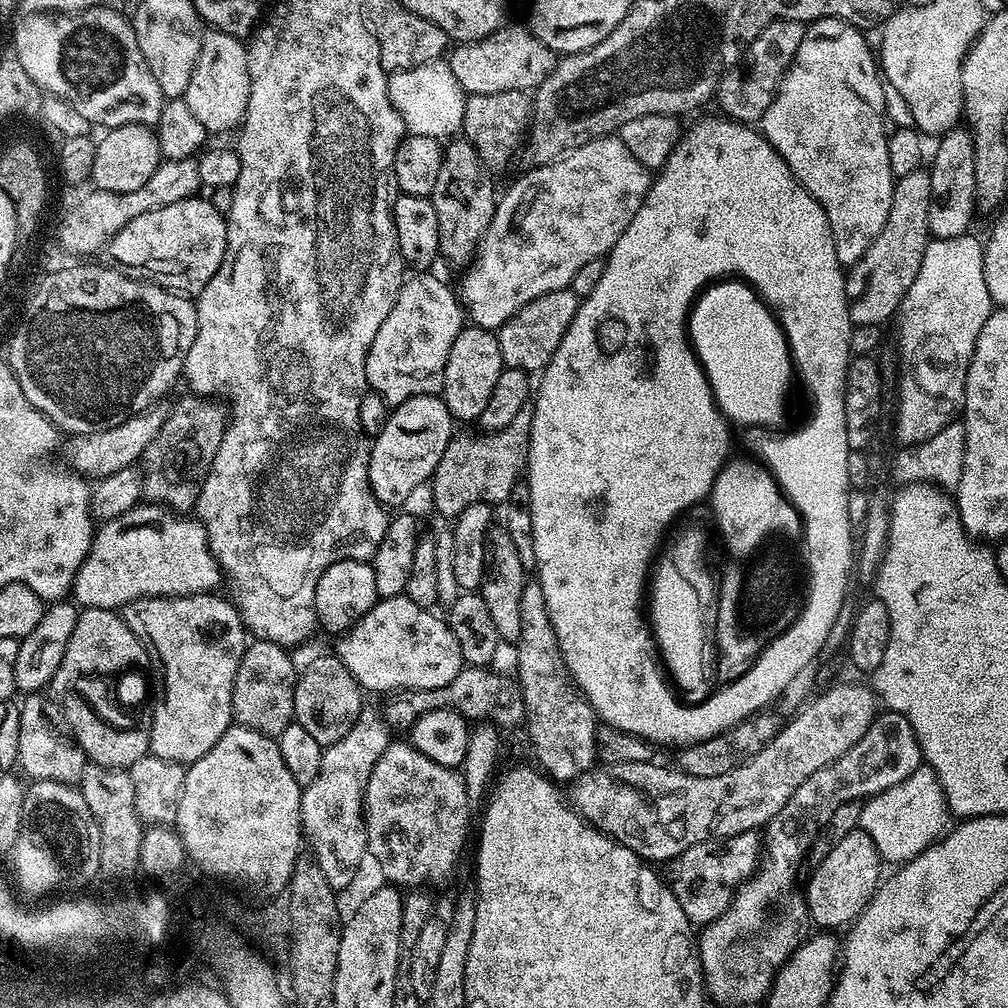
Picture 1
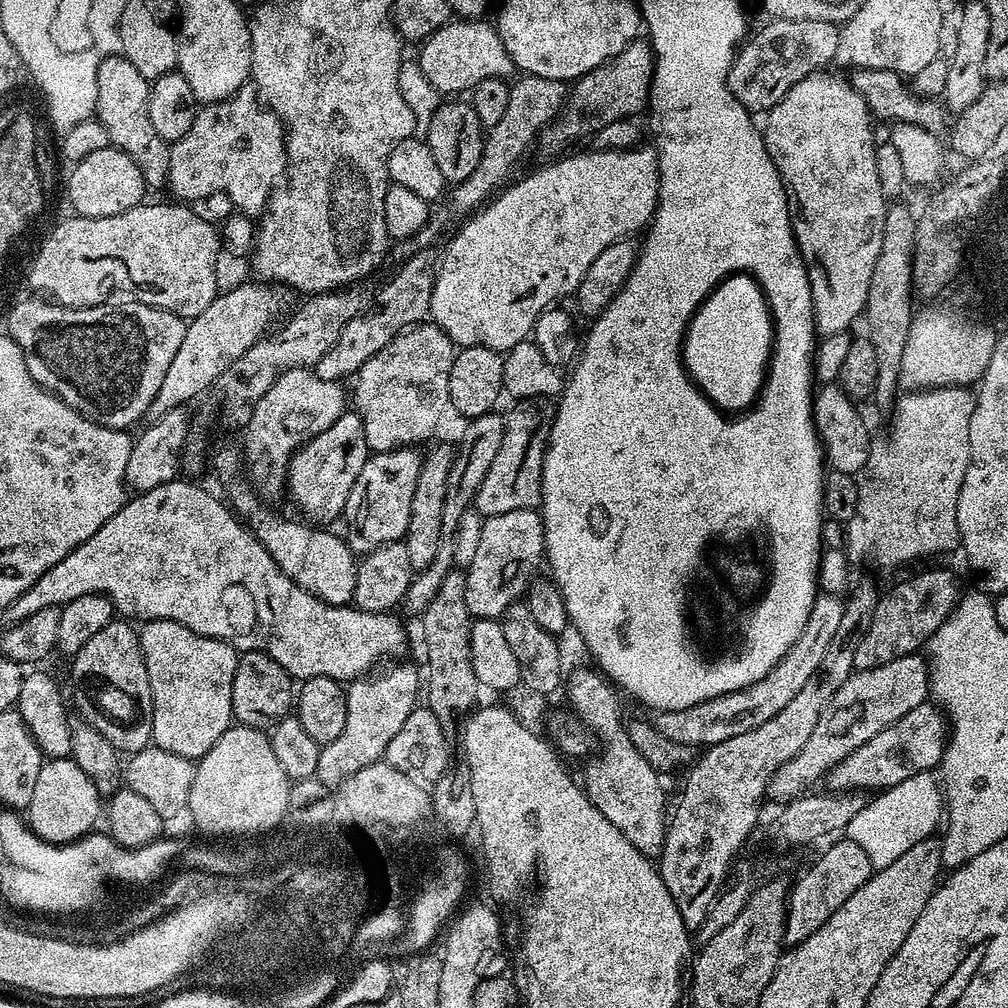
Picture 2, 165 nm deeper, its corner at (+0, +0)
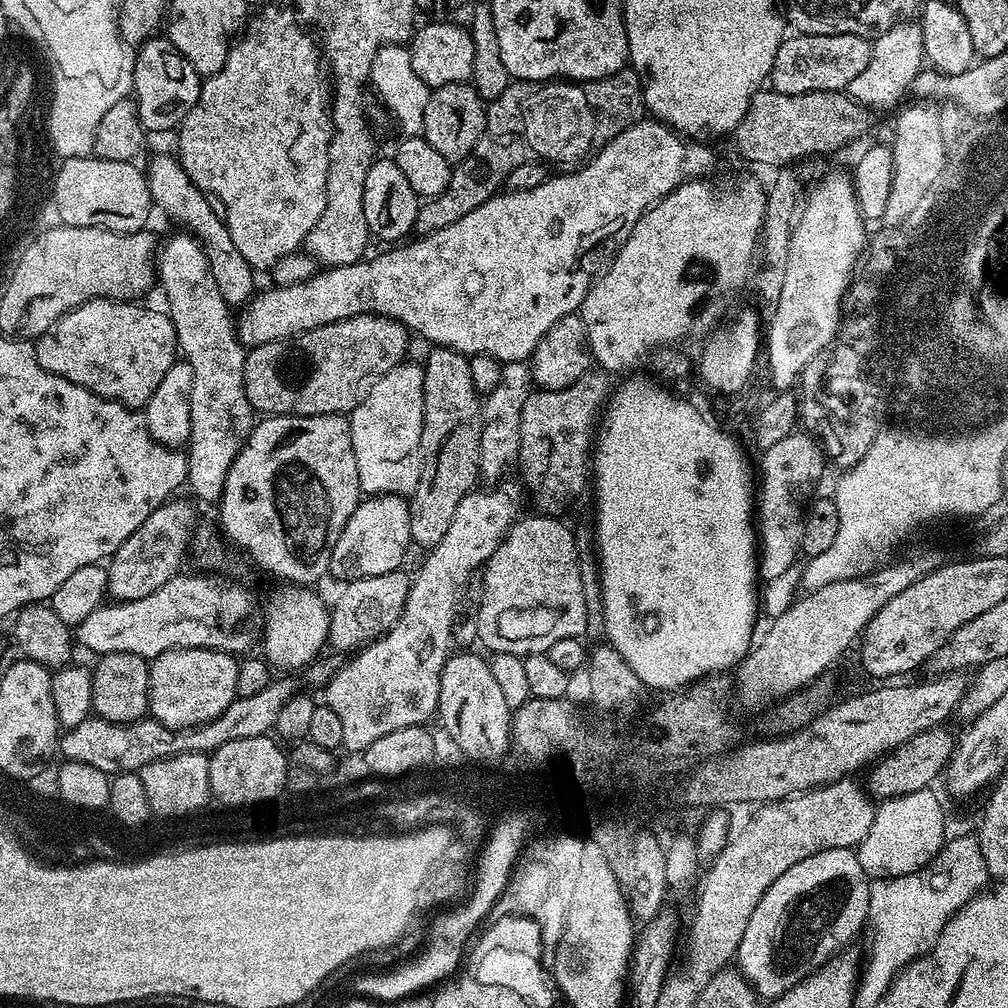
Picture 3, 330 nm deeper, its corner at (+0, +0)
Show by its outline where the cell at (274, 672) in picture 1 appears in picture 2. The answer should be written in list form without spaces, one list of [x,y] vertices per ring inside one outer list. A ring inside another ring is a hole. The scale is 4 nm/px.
[[[246,652],[237,659],[232,687],[232,715],[237,725],[271,730],[289,719],[293,708],[294,678],[273,656],[266,652]]]

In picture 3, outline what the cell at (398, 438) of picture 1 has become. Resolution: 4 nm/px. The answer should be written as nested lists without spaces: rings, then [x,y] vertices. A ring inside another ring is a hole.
[[[369,496],[361,499],[360,504],[350,514],[342,534],[332,551],[331,575],[337,576],[340,582],[360,580],[363,576],[377,576],[378,574],[390,574],[401,567],[408,548],[412,544],[410,534],[410,514],[408,513],[408,500],[402,496]]]

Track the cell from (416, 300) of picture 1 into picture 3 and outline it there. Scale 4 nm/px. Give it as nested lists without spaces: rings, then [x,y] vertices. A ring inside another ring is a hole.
[[[405,362],[391,368],[366,394],[366,398],[353,408],[348,420],[350,438],[354,446],[354,462],[358,466],[360,490],[365,497],[369,496],[402,496],[411,497],[420,481],[420,468],[408,464],[412,455],[421,451],[422,418],[424,417],[424,369],[419,363]]]

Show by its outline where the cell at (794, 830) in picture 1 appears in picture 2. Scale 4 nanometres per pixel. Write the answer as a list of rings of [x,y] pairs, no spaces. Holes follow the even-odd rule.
[[[932,702],[919,704],[910,710],[910,714],[886,726],[882,734],[874,734],[870,742],[858,746],[858,750],[835,764],[826,776],[826,784],[840,794],[852,794],[860,790],[856,788],[883,790],[898,786],[898,782],[906,782],[906,778],[914,774],[932,772],[944,758],[945,743],[946,720],[941,709]]]

